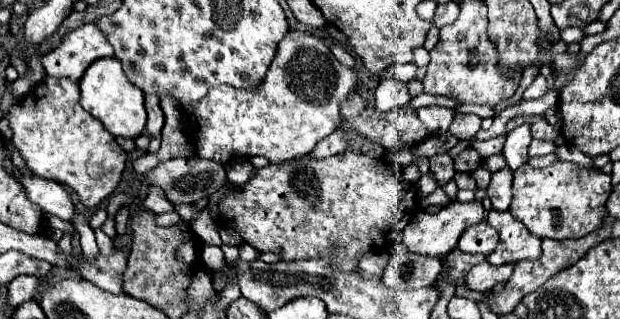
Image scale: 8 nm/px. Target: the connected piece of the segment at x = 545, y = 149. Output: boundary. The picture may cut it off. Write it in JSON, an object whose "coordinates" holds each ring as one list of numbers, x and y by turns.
{"coordinates":[[532,140,528,148,529,156,544,156,554,152,556,146,552,142,544,142,544,140]]}

